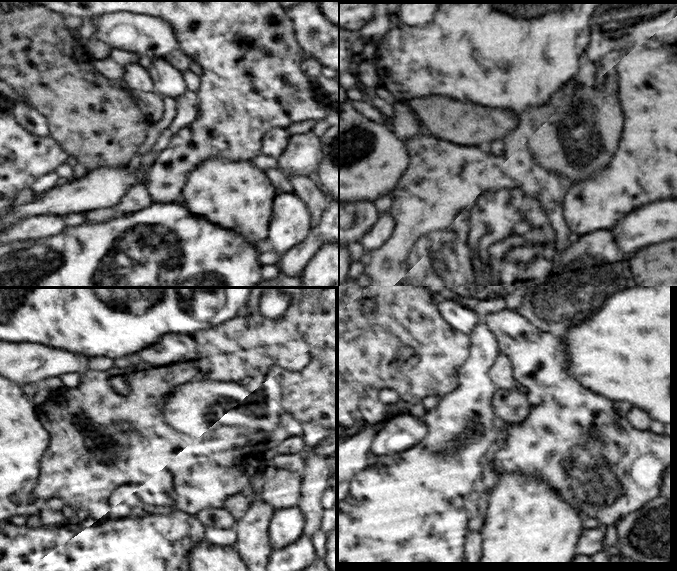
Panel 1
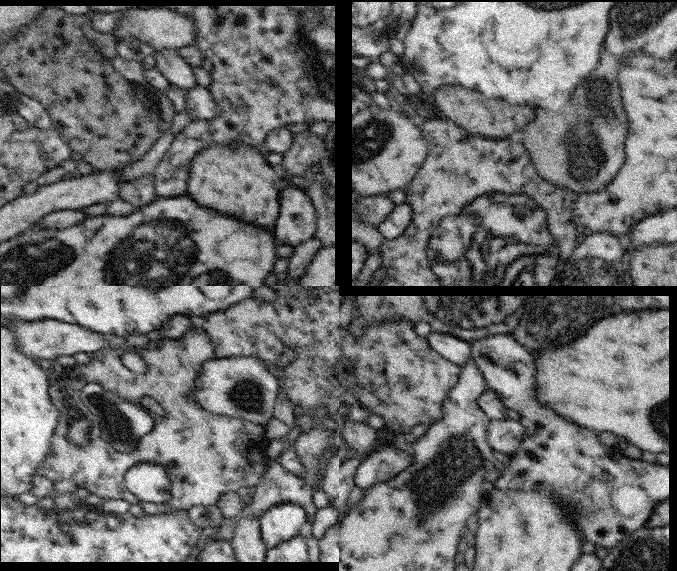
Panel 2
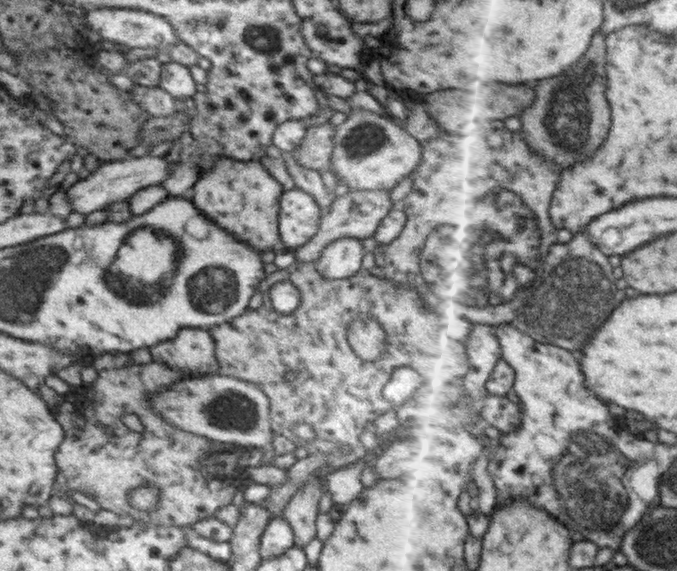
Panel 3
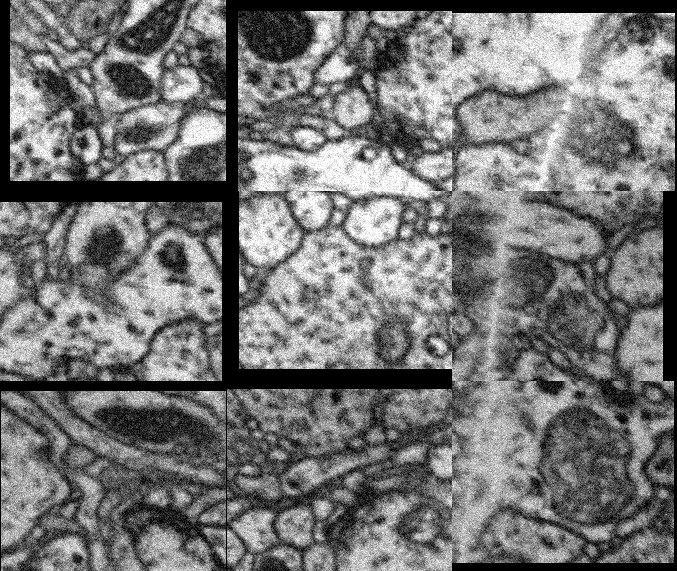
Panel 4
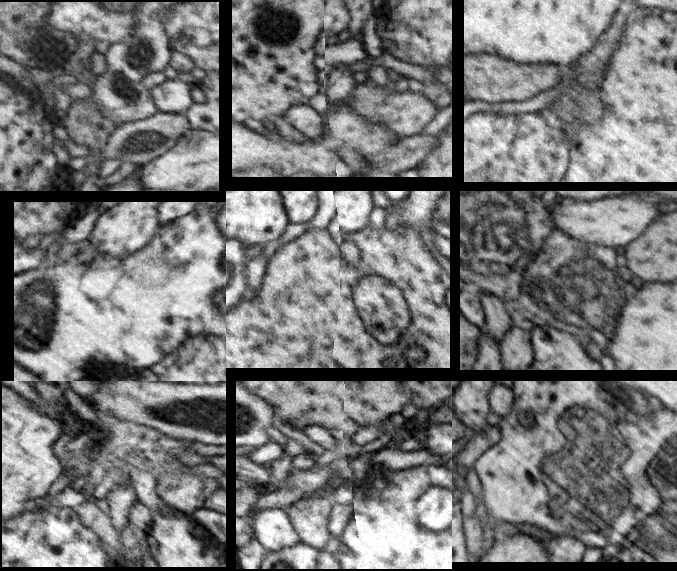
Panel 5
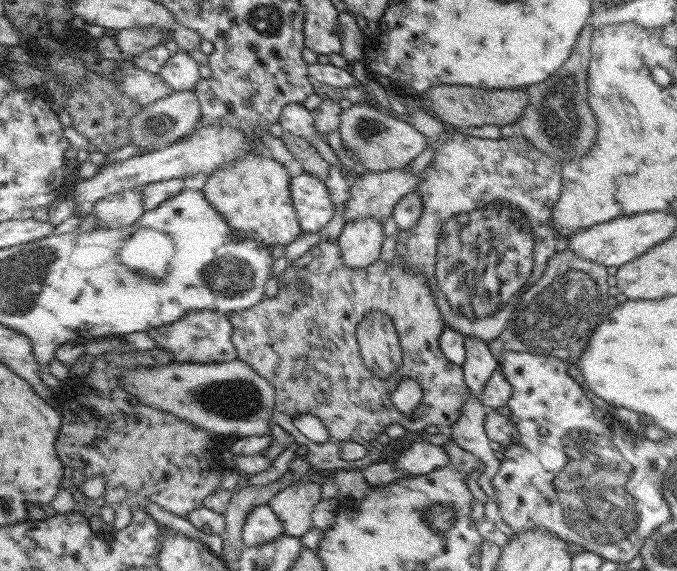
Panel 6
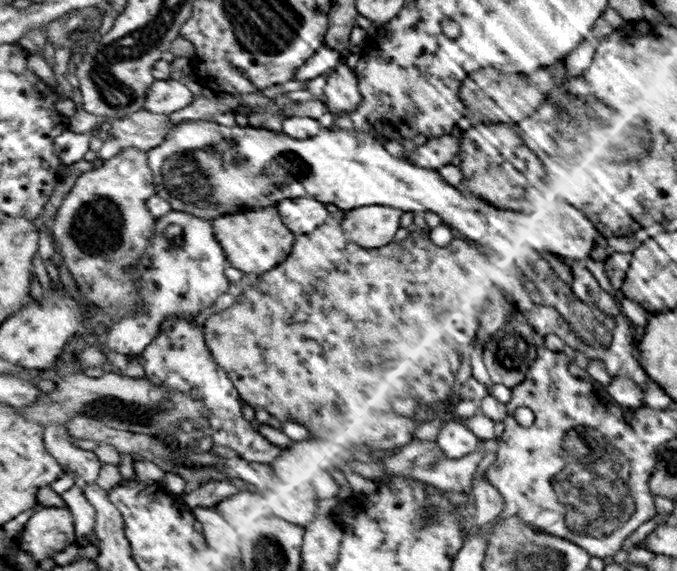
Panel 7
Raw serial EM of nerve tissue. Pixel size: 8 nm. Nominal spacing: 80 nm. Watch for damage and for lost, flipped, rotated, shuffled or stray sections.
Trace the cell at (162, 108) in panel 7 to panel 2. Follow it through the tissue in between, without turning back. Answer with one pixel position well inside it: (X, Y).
(170, 63)

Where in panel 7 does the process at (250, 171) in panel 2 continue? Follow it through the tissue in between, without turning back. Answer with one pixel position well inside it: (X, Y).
(258, 242)

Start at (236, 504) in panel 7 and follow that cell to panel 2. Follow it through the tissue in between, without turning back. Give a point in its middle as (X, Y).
(284, 522)

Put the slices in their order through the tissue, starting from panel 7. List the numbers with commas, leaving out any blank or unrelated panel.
7, 4, 5, 6, 3, 1, 2

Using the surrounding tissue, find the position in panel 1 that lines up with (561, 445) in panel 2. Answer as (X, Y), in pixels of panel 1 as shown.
(572, 417)

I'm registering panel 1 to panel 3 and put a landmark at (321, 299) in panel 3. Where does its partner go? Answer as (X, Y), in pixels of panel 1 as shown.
(308, 304)

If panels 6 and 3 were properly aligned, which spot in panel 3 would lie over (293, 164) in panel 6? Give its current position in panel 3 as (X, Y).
(285, 178)

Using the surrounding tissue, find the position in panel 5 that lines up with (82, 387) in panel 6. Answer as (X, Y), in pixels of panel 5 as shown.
(84, 403)

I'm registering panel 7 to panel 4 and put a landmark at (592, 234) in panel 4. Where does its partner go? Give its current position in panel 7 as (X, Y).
(610, 234)

